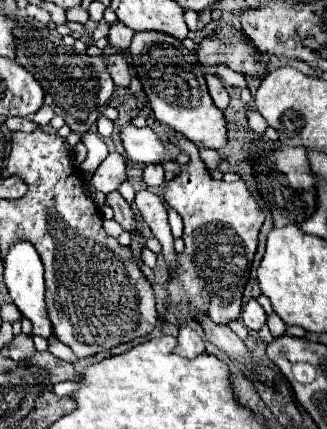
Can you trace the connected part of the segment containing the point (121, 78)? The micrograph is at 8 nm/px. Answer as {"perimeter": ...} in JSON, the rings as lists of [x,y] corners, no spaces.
{"perimeter":[[[111,44],[103,48],[103,56],[107,56],[105,64],[109,68],[109,74],[115,82],[115,86],[121,86],[121,88],[127,88],[129,82],[131,82],[131,72],[129,72],[129,60],[125,58],[123,52],[117,52],[117,48],[113,48]]]}

